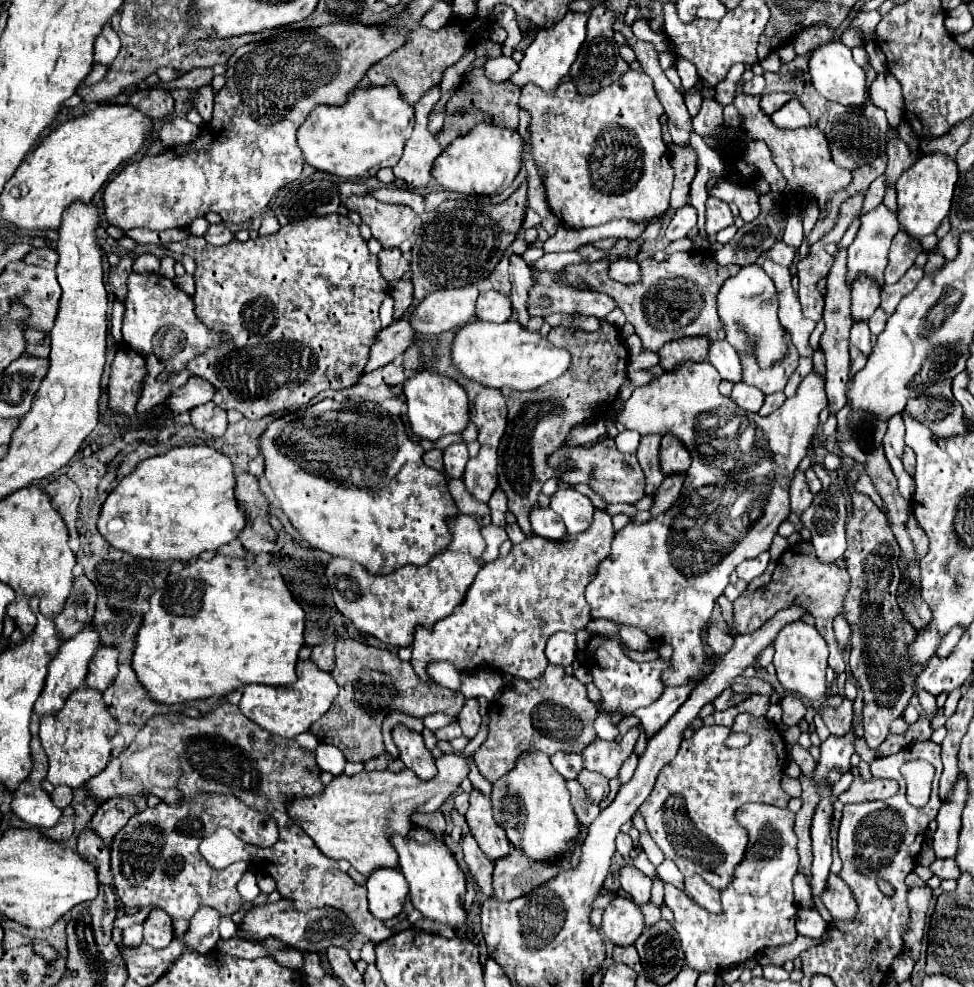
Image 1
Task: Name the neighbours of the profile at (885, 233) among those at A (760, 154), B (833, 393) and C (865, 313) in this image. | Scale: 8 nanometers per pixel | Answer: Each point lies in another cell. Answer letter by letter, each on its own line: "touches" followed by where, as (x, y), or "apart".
A: apart
B: touches (846, 267)
C: touches (870, 277)

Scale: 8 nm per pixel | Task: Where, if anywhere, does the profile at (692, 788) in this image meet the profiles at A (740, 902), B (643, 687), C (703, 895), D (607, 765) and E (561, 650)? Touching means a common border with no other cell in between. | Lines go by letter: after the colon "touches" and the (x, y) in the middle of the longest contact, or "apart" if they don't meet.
A: touches (746, 832)
B: apart
C: touches (704, 880)
D: apart
E: apart

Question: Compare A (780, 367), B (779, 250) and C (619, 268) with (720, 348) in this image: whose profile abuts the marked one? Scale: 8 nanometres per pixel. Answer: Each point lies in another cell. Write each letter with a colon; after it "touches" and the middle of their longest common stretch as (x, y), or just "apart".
A: touches (740, 366)
B: apart
C: apart

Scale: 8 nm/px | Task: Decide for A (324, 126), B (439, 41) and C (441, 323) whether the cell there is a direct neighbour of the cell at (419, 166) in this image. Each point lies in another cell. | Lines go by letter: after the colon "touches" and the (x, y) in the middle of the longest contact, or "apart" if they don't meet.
A: touches (408, 138)
B: touches (424, 94)
C: apart

